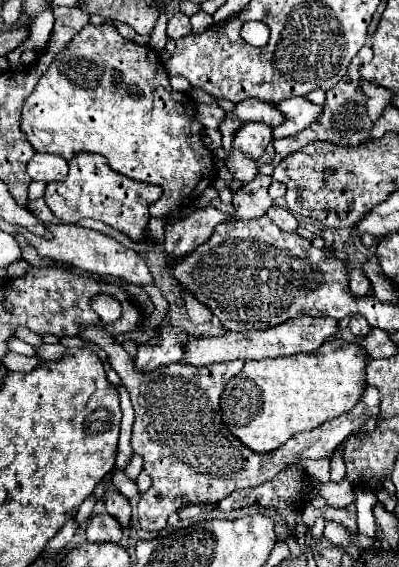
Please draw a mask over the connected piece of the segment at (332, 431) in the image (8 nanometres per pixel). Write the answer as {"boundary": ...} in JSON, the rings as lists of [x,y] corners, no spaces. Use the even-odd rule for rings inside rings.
{"boundary":[[[81,327],[81,335],[77,335],[77,337],[105,349],[105,353],[109,355],[111,367],[119,373],[125,389],[131,395],[131,403],[135,409],[135,425],[133,425],[131,445],[133,445],[133,451],[143,457],[143,469],[151,475],[151,481],[153,481],[151,489],[147,493],[143,493],[137,503],[139,523],[141,523],[141,529],[145,529],[145,531],[161,531],[167,523],[167,517],[185,505],[219,503],[221,499],[225,499],[229,493],[233,493],[237,489],[257,487],[257,485],[273,479],[279,471],[283,471],[285,467],[289,467],[301,459],[331,457],[333,451],[337,449],[337,445],[343,443],[347,435],[355,433],[365,423],[365,419],[379,417],[381,395],[373,387],[367,387],[365,395],[361,395],[357,405],[351,411],[347,411],[345,415],[325,421],[325,423],[321,423],[321,427],[315,427],[311,431],[293,435],[277,451],[253,453],[245,445],[237,443],[237,439],[233,439],[233,435],[221,421],[221,409],[219,409],[219,397],[221,397],[225,385],[243,369],[245,361],[237,359],[233,363],[211,363],[209,367],[193,367],[187,363],[169,363],[169,365],[157,367],[155,371],[143,373],[143,371],[135,369],[135,359],[121,347],[121,343],[117,343],[117,339],[113,335],[109,335],[107,331],[101,331],[101,327]]]}

